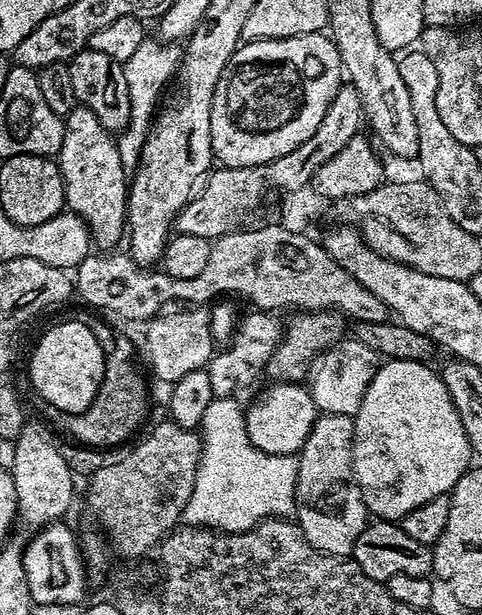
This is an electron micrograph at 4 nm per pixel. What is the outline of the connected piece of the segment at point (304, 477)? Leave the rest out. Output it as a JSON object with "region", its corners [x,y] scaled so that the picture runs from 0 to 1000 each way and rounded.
{"region":[[[674,670],[664,673],[649,688],[649,696],[641,702],[641,709],[633,715],[618,737],[618,784],[614,785],[614,831],[610,834],[612,850],[622,854],[627,868],[635,875],[635,881],[643,881],[643,888],[651,888],[651,894],[674,898],[687,904],[728,906],[734,894],[734,881],[743,881],[743,868],[751,868],[751,862],[768,849],[768,834],[759,816],[755,815],[755,800],[739,789],[739,766],[730,761],[730,719],[739,714],[739,686],[737,681],[718,673],[685,673]]]}

